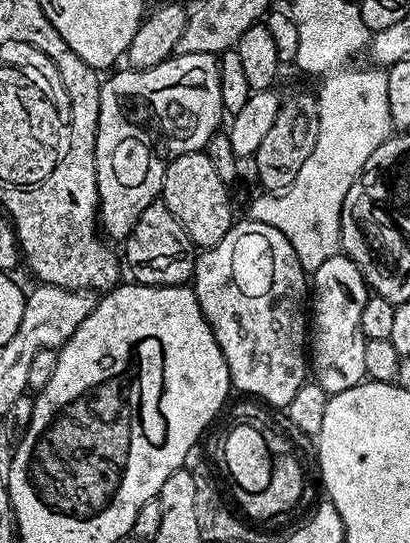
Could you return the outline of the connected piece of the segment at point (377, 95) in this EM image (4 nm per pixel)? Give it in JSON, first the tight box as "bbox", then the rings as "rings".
{"bbox":[249,69,393,273],"rings":[[[364,69],[359,75],[329,75],[322,83],[323,88],[317,91],[317,145],[313,145],[309,161],[301,165],[301,173],[297,173],[297,181],[293,181],[288,191],[259,193],[249,211],[250,218],[273,225],[277,233],[285,233],[289,245],[293,245],[293,253],[297,253],[297,261],[301,261],[308,273],[314,273],[340,250],[339,214],[345,193],[349,193],[355,179],[363,172],[365,161],[387,142],[393,131],[387,77],[382,70]]]}

